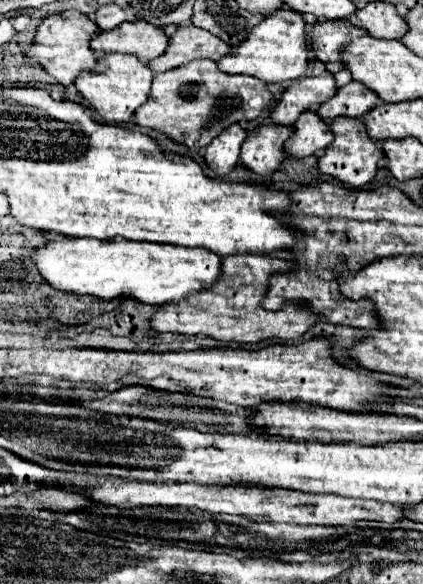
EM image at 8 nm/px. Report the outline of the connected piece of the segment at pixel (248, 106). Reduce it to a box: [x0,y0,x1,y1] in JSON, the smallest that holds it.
[134,60,274,150]

